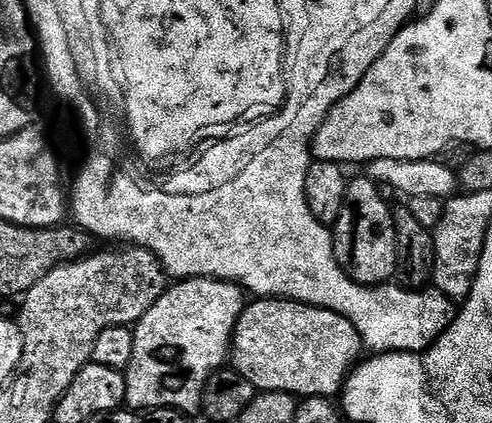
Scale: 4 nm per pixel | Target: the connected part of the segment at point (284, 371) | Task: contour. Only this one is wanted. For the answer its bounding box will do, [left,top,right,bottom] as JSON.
[231,300,362,399]

